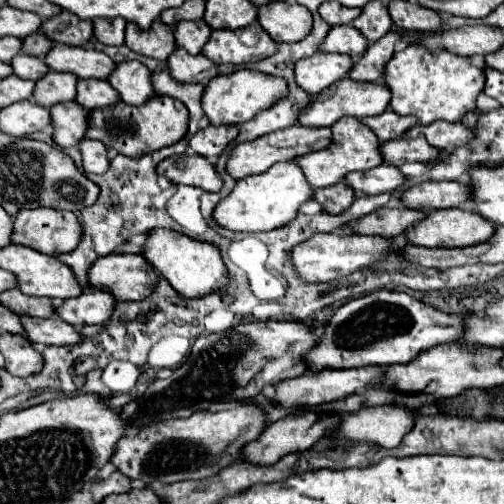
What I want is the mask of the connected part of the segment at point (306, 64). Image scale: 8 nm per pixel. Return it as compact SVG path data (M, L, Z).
M320 51L320 53L314 53L312 57L298 61L298 65L294 67L294 73L296 73L296 83L310 95L316 95L322 89L344 79L352 71L352 67L354 67L352 57L342 53Z

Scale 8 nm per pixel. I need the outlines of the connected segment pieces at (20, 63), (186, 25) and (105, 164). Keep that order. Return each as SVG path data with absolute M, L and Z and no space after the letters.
M20 53L18 57L14 57L14 61L10 65L14 69L14 75L18 75L22 79L32 79L32 81L42 79L50 71L50 67L42 59L26 55L26 53Z
M204 19L198 21L180 21L176 23L176 45L184 47L188 53L202 53L202 47L210 39L210 25Z
M84 139L80 143L80 151L82 151L82 169L86 173L106 173L110 169L108 149L106 145L102 145L102 141Z

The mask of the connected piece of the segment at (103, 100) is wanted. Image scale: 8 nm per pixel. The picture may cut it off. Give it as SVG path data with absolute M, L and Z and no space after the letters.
M82 79L78 83L78 97L76 101L84 105L88 111L98 107L108 107L120 103L120 93L110 87L110 83L102 79Z

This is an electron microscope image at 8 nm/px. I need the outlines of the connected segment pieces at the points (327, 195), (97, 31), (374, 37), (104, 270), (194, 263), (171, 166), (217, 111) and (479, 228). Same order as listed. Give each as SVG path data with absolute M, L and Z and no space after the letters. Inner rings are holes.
M344 181L338 185L332 185L332 187L314 191L314 201L318 201L324 207L324 211L328 211L330 215L344 213L352 205L354 199L356 199L354 189Z
M94 19L94 37L104 45L124 45L126 19Z
M372 1L370 5L364 5L362 7L362 15L358 19L354 19L352 23L368 39L368 43L378 41L392 27L392 19L390 19L388 7L382 1Z
M106 255L90 267L90 285L110 291L118 301L146 299L160 277L142 255Z
M156 229L150 231L146 243L142 245L140 251L168 281L174 285L178 293L184 297L206 297L210 293L222 291L230 283L228 269L222 261L220 249L208 241L198 241L188 235L182 235L178 231L168 231L168 229Z
M202 155L168 157L158 163L156 171L172 179L172 183L176 185L194 185L214 193L218 193L224 187L224 181L216 173L216 165Z
M236 69L232 75L214 77L204 89L204 111L214 125L238 125L250 121L258 111L264 111L288 95L288 83L284 77L266 75L254 69Z
M440 209L408 229L406 239L422 247L470 247L488 241L496 227L474 211Z

